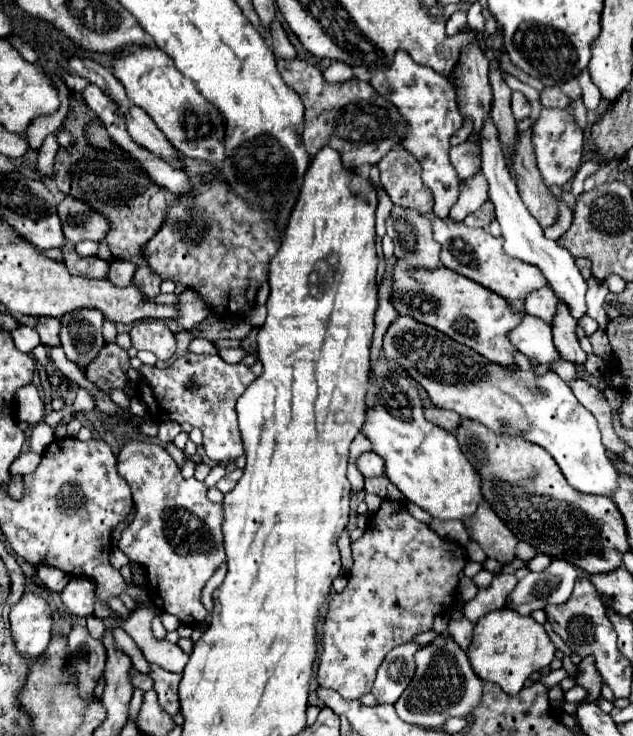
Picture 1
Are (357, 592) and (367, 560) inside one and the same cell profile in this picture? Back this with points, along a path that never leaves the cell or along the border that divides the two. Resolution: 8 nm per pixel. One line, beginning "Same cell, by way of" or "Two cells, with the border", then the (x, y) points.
Same cell, by way of (360, 579)

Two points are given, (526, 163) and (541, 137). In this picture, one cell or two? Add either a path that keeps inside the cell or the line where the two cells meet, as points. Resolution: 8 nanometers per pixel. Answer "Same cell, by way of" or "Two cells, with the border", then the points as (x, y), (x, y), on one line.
Two cells, with the border (531, 129), (531, 139), (534, 147), (537, 169), (540, 171), (540, 174), (542, 175), (544, 182), (549, 187)

